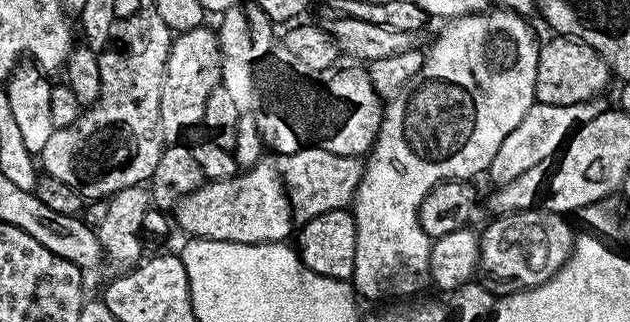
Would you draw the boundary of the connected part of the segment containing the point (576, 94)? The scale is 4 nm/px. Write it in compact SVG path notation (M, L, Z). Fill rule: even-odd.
M564 36L550 37L550 42L542 41L539 46L539 64L535 72L535 98L543 104L583 104L590 102L592 98L602 97L609 86L611 71L609 65L591 48L591 44L580 42L578 38L566 38Z

